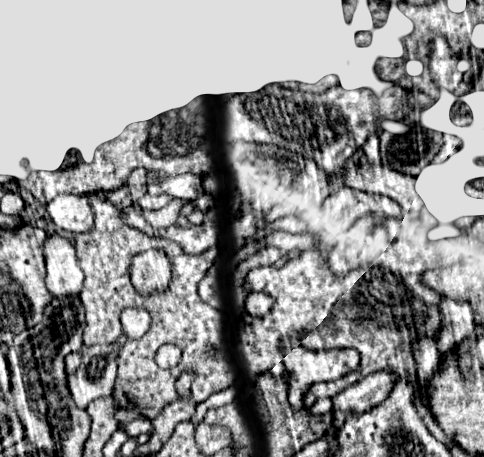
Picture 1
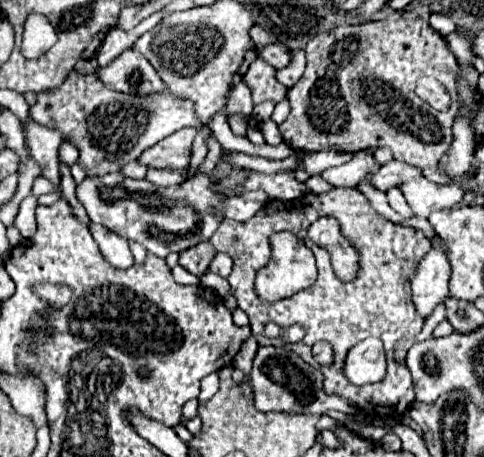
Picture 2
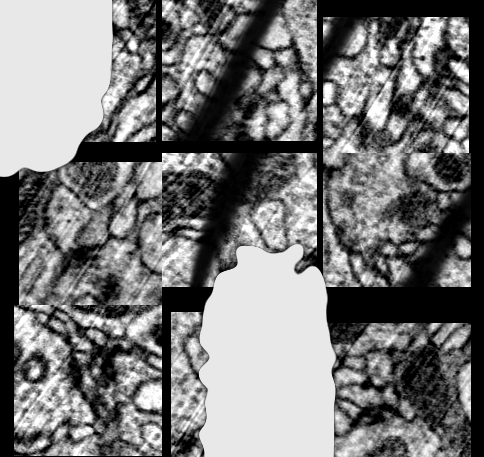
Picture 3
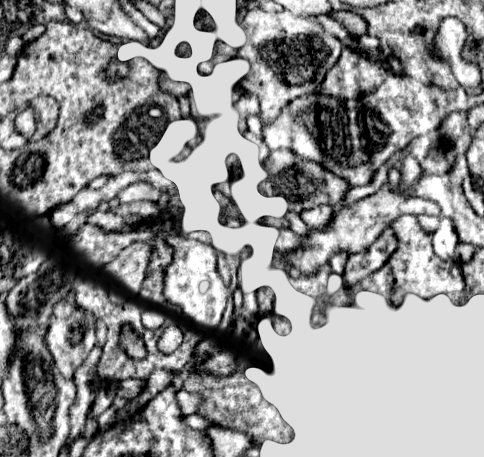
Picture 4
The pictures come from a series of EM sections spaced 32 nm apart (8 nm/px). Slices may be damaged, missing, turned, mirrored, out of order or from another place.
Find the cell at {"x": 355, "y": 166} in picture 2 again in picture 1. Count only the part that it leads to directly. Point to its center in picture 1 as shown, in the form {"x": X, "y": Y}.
{"x": 187, "y": 187}

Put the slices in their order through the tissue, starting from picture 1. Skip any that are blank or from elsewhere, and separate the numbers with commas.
1, 4, 3, 2

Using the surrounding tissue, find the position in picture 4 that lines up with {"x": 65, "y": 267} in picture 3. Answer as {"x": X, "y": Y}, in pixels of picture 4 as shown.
{"x": 401, "y": 73}

